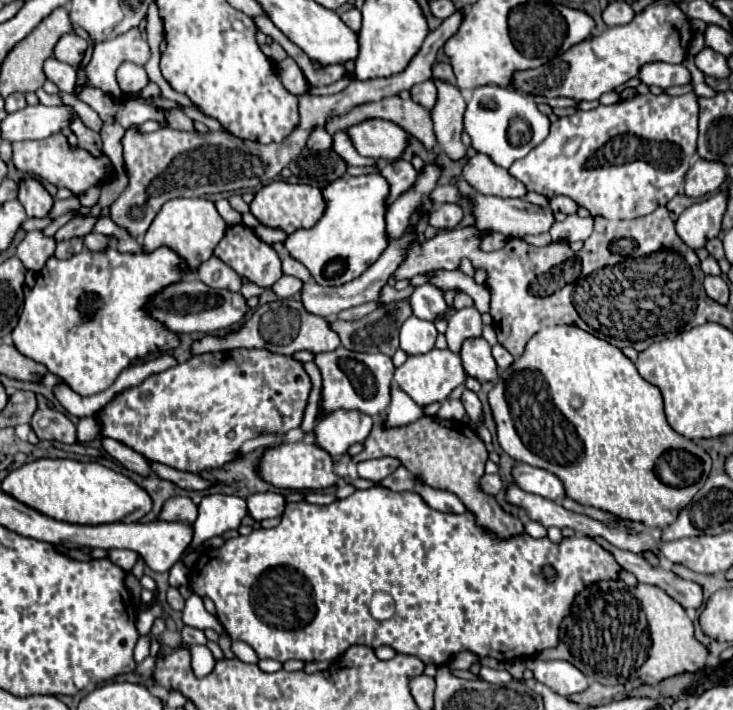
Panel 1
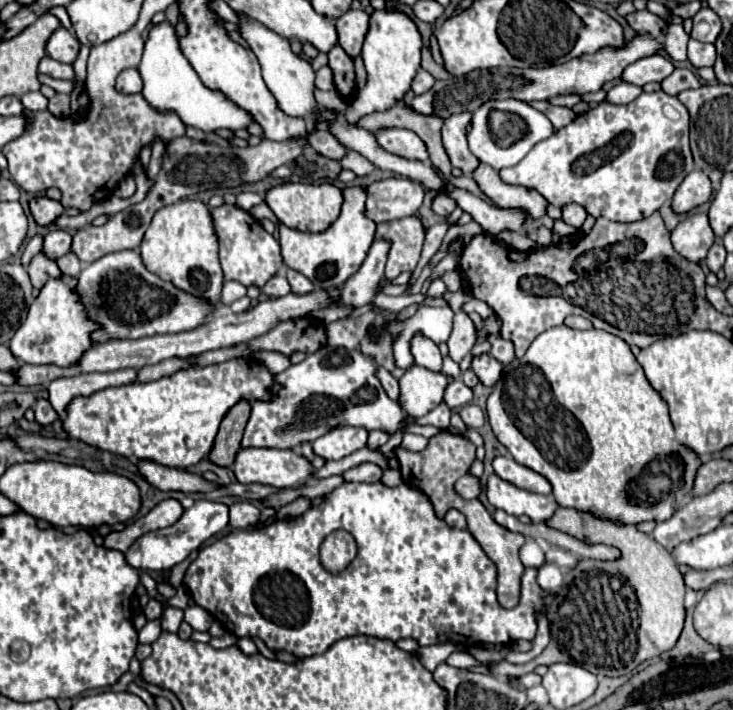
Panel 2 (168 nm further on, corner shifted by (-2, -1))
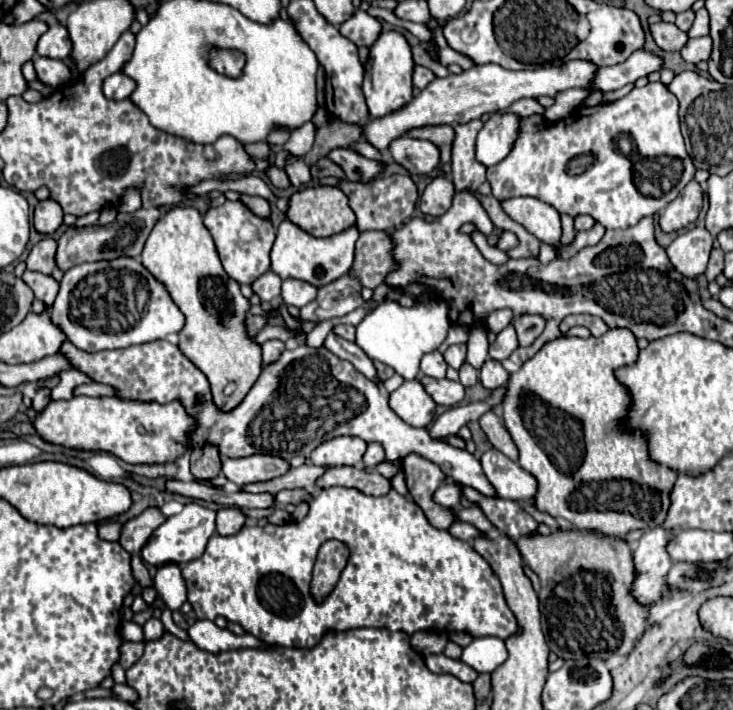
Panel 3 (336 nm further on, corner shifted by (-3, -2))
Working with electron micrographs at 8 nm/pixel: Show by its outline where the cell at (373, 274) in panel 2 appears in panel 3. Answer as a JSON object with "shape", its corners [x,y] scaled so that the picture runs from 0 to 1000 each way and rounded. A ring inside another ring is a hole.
{"shape":[[[467,389],[447,403],[439,403],[434,420],[420,425],[420,431],[409,434],[409,451],[439,454],[456,445],[469,445],[497,428],[491,408],[494,403],[491,397],[486,397],[486,392]]]}

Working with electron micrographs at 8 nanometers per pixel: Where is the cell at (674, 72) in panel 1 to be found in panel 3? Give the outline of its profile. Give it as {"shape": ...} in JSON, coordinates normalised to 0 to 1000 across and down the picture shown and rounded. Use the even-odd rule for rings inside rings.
{"shape":[[[870,70],[868,76],[862,76],[862,82],[857,82],[849,90],[816,96],[805,124],[819,127],[819,130],[835,130],[835,127],[849,124],[851,118],[859,118],[859,115],[865,118],[870,110],[884,107],[887,101],[895,101],[900,96],[903,96],[900,79],[892,79],[881,70]]]}

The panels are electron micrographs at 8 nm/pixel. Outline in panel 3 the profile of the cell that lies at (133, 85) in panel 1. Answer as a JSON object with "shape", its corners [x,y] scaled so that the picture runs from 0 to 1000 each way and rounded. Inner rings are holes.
{"shape":[[[153,104],[142,113],[142,135],[153,138],[153,141],[169,141],[180,132],[180,127],[186,124],[186,115],[180,115],[180,110],[175,110],[172,104]]]}

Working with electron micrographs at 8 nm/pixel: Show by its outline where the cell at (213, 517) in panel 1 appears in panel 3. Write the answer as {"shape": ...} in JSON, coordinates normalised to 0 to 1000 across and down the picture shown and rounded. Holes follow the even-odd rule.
{"shape":[[[259,707],[248,715],[246,724],[226,730],[226,735],[207,749],[205,761],[194,772],[194,789],[207,797],[221,797],[229,792],[251,794],[251,792],[267,789],[273,786],[273,780],[278,780],[284,758],[292,752],[292,746],[295,746],[295,724],[267,707]]]}

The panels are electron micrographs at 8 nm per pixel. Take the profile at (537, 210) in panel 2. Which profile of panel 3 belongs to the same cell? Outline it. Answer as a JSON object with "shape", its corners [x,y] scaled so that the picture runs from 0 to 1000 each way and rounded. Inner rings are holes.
{"shape":[[[696,279],[693,285],[685,285],[685,293],[701,313],[712,315],[737,341],[753,346],[761,344],[767,330],[764,301],[753,290],[731,279]]]}

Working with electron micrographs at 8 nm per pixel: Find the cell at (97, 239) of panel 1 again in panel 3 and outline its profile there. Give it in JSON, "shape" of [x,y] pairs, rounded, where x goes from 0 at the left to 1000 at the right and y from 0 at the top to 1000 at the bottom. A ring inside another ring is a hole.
{"shape":[[[191,293],[186,296],[186,301],[161,301],[161,307],[153,315],[136,318],[136,315],[126,315],[126,318],[115,318],[115,321],[90,321],[87,330],[79,335],[79,349],[76,349],[76,375],[90,383],[98,375],[115,372],[115,369],[136,369],[136,366],[156,366],[164,361],[177,361],[177,363],[188,363],[194,358],[196,341],[202,335],[202,330],[207,327],[210,315],[218,307],[218,296],[216,293]]]}

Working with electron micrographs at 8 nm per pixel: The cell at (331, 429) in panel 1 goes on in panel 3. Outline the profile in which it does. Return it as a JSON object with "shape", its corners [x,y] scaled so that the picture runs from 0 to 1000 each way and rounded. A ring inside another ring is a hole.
{"shape":[[[464,614],[453,617],[442,625],[437,625],[426,639],[423,648],[431,656],[494,656],[494,642],[499,637],[499,623],[494,617],[480,617],[480,614]]]}

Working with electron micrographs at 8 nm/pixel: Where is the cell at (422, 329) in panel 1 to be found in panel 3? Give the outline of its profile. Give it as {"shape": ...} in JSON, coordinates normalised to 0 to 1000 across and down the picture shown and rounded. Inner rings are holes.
{"shape":[[[598,493],[587,496],[576,504],[573,521],[576,521],[576,527],[589,530],[589,532],[608,532],[608,510]]]}

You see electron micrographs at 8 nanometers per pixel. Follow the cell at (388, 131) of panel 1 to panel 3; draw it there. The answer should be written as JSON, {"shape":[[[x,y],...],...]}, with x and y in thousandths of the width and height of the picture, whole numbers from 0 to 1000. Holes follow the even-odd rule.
{"shape":[[[540,194],[532,214],[543,231],[548,231],[559,245],[587,245],[600,231],[600,211],[584,197],[568,194]]]}

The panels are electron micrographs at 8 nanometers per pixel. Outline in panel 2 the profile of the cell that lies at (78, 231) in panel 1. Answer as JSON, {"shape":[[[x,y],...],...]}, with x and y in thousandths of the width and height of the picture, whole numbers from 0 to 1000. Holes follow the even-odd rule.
{"shape":[[[78,323],[61,331],[61,345],[59,345],[59,356],[64,356],[64,362],[78,365],[83,359],[89,359],[97,351],[97,328],[89,323]]]}

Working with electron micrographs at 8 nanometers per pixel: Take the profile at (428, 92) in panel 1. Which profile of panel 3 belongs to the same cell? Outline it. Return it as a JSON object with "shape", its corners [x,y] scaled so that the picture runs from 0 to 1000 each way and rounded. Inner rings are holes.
{"shape":[[[565,93],[565,101],[562,101],[562,118],[568,121],[568,124],[578,124],[578,121],[584,121],[589,113],[592,113],[595,107],[584,99],[584,96],[578,96],[578,93]]]}

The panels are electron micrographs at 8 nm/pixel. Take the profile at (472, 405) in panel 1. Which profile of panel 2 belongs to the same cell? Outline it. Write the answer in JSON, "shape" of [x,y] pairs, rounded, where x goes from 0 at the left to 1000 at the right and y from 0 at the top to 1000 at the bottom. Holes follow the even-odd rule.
{"shape":[[[621,534],[621,537],[607,548],[607,568],[610,568],[618,579],[640,570],[643,562],[645,562],[645,551],[643,551],[629,534]]]}

